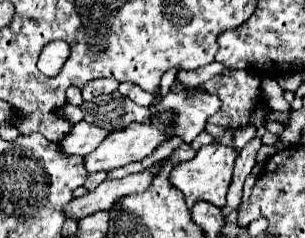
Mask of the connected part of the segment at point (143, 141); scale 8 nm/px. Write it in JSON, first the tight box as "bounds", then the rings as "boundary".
{"bounds":[84,121,172,173],"boundary":[[[152,121],[132,123],[122,131],[110,133],[90,155],[84,157],[84,165],[90,173],[94,173],[94,171],[110,171],[130,161],[142,161],[170,137],[172,135],[162,131]]]}

